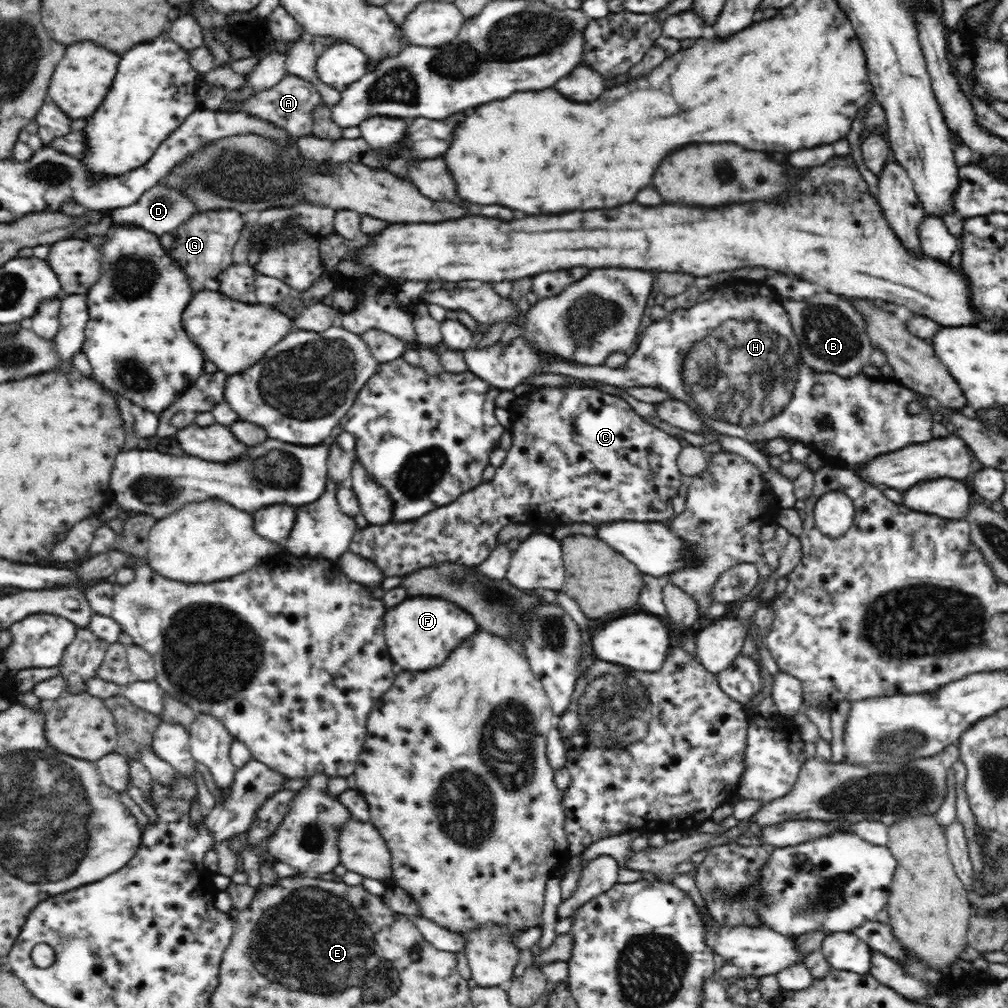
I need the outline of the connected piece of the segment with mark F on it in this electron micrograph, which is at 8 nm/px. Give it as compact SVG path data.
M438 598L404 600L402 604L385 612L384 620L385 644L389 657L402 670L430 670L434 666L440 666L448 658L448 654L464 642L458 638L468 638L478 630L472 614L460 610L452 602Z

